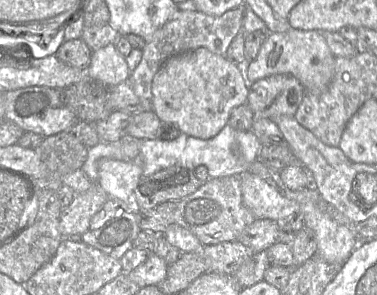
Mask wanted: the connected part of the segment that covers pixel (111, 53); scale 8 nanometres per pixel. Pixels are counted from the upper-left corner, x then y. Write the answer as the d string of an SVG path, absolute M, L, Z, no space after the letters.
M115 43L92 52L89 77L107 87L116 86L130 76L125 57L117 50Z

